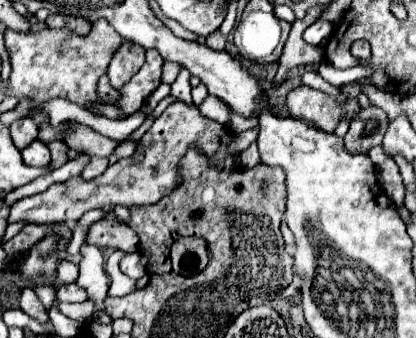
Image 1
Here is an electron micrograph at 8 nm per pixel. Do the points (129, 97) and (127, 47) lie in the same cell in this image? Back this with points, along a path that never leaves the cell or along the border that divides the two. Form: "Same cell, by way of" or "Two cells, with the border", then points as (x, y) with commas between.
Two cells, with the border (118, 90), (123, 88), (124, 84), (127, 84), (138, 73), (141, 65), (144, 65), (147, 49)

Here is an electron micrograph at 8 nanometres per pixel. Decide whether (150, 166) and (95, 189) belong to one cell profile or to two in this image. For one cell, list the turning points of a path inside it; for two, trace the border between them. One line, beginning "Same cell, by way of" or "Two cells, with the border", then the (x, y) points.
Same cell, by way of (129, 192)

